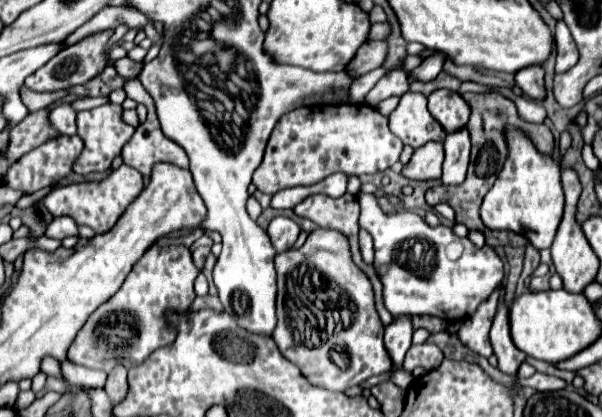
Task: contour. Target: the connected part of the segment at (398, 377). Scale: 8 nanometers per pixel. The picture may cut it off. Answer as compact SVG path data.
M393 368L391 370L391 381L405 390L409 388L413 380L414 376L405 372L402 368Z

